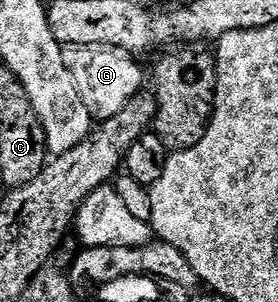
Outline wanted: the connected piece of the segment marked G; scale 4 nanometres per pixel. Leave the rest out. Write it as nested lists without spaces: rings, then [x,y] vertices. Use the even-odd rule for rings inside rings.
[[[91,45],[90,47],[68,47],[64,49],[66,67],[70,75],[74,75],[74,83],[78,83],[78,95],[82,95],[82,103],[90,111],[90,115],[102,122],[118,115],[136,93],[146,85],[146,73],[140,70],[135,56],[118,47]]]

